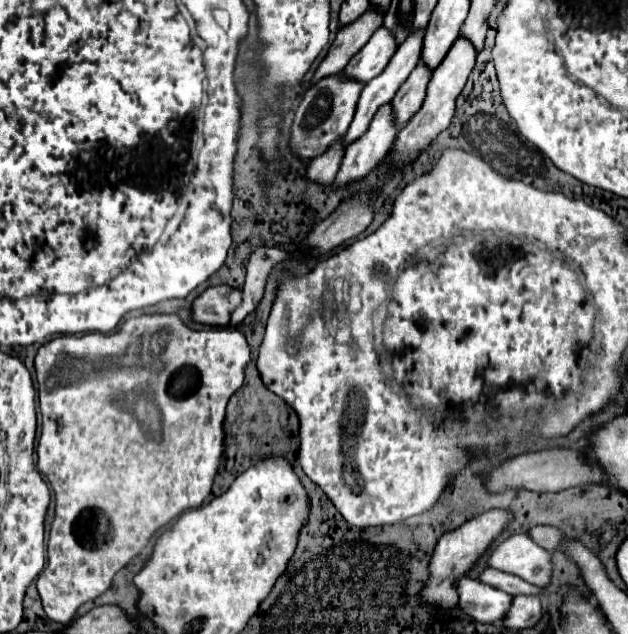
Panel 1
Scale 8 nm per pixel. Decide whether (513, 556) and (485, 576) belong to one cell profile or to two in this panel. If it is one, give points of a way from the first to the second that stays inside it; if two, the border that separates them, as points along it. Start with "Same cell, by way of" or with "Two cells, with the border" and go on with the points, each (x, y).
Two cells, with the border (489, 567), (496, 568), (507, 574), (514, 574), (525, 580), (525, 582), (532, 584), (532, 587), (544, 589)

